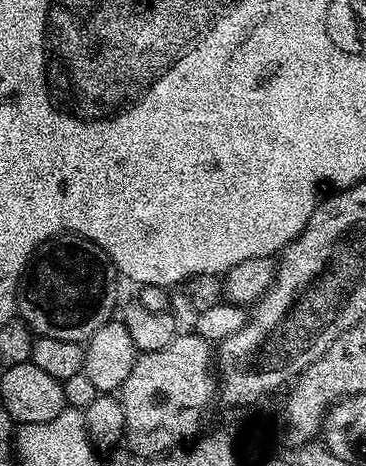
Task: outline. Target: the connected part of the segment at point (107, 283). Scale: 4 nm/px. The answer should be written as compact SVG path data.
M60 234L53 240L47 240L39 251L35 253L27 270L23 274L23 279L19 286L19 294L17 297L17 312L21 319L31 327L35 336L48 336L49 338L61 338L65 342L86 342L91 339L91 335L97 330L101 330L101 326L105 326L107 320L112 319L116 315L115 299L119 296L119 284L115 265L111 263L111 259L105 254L105 250L101 250L101 246L97 246L92 240L86 240L84 236L74 234Z

